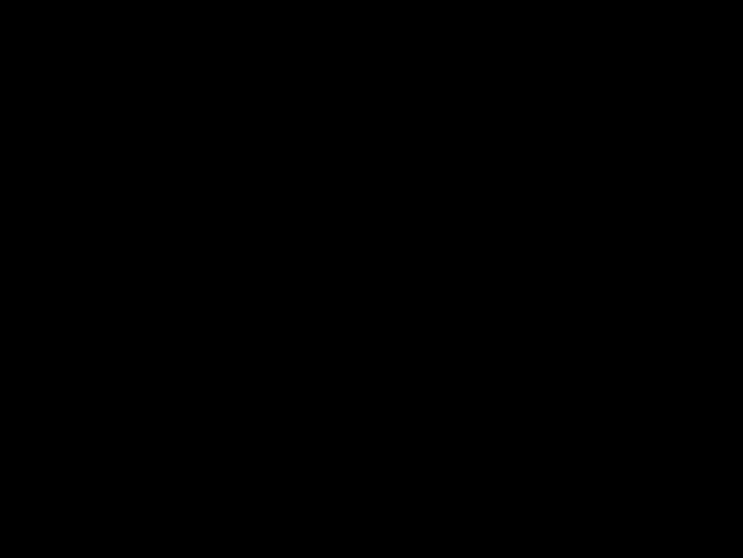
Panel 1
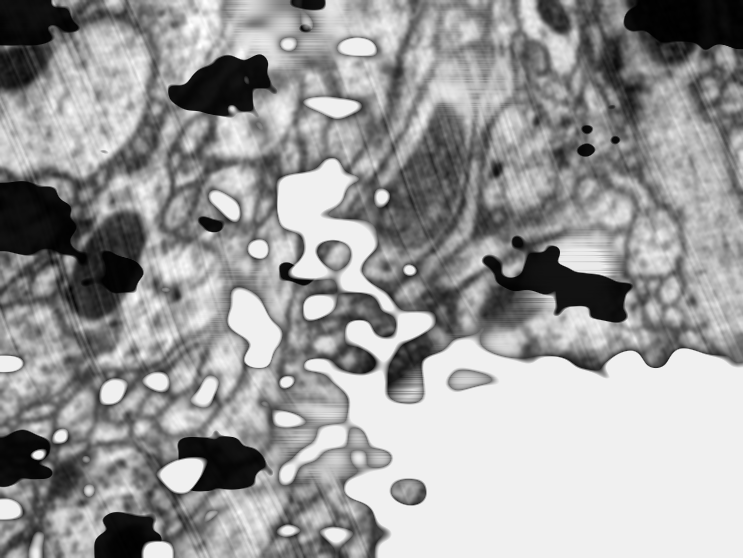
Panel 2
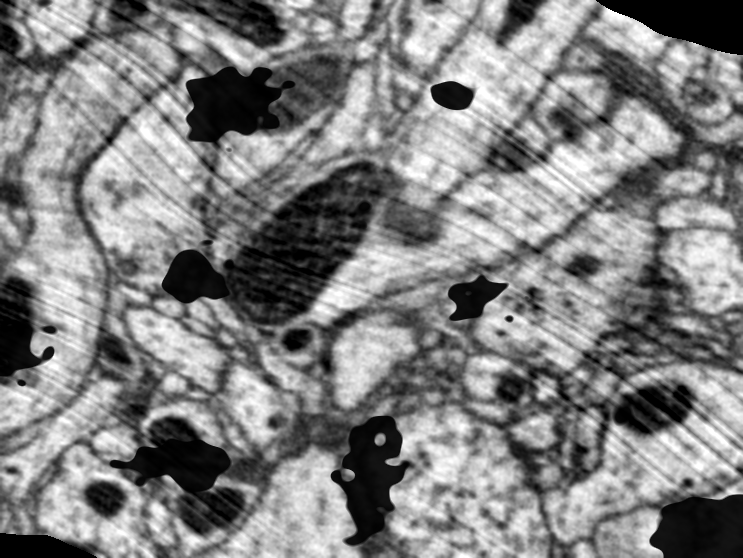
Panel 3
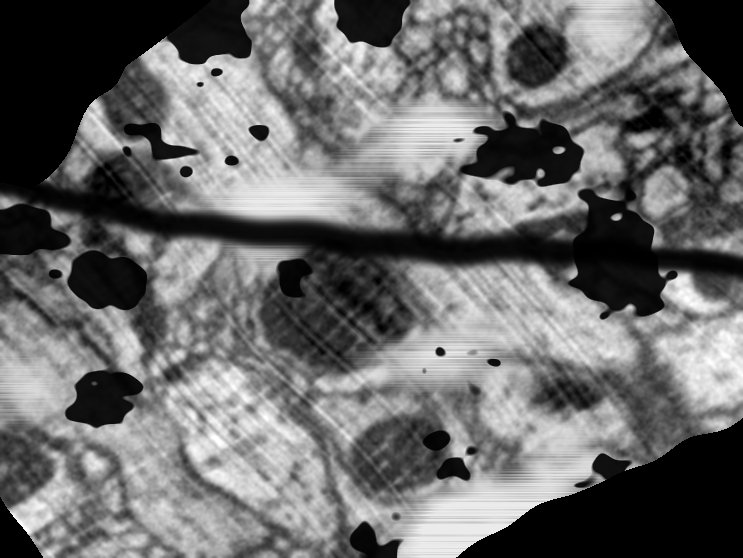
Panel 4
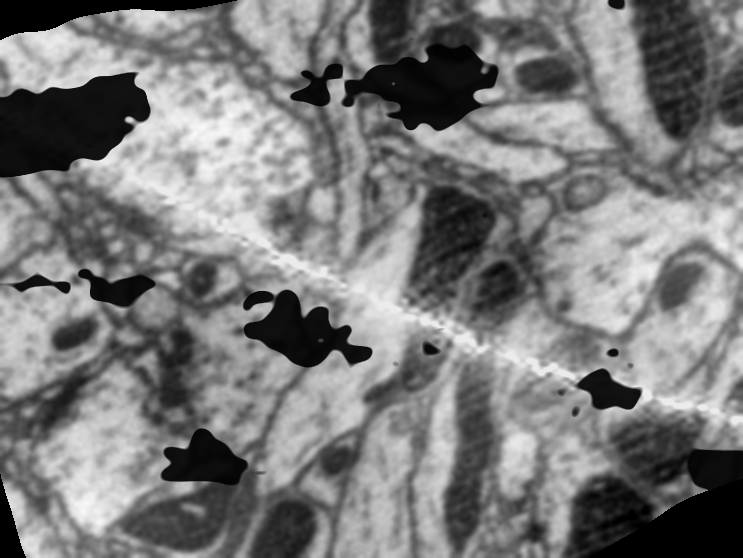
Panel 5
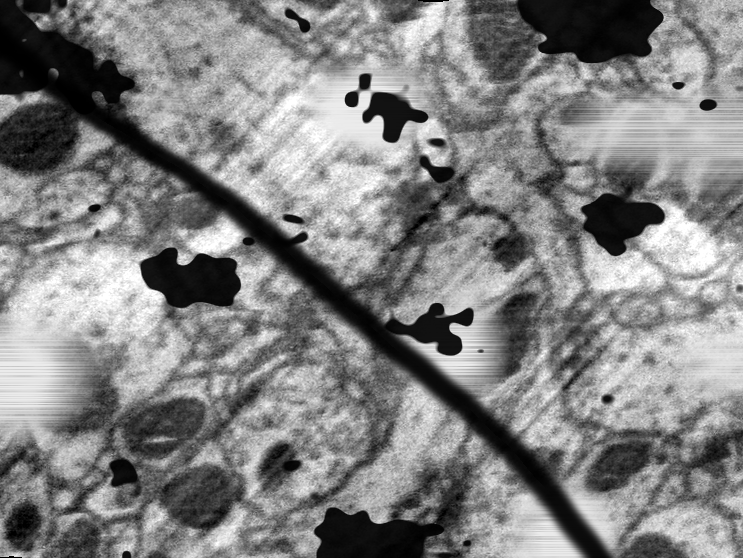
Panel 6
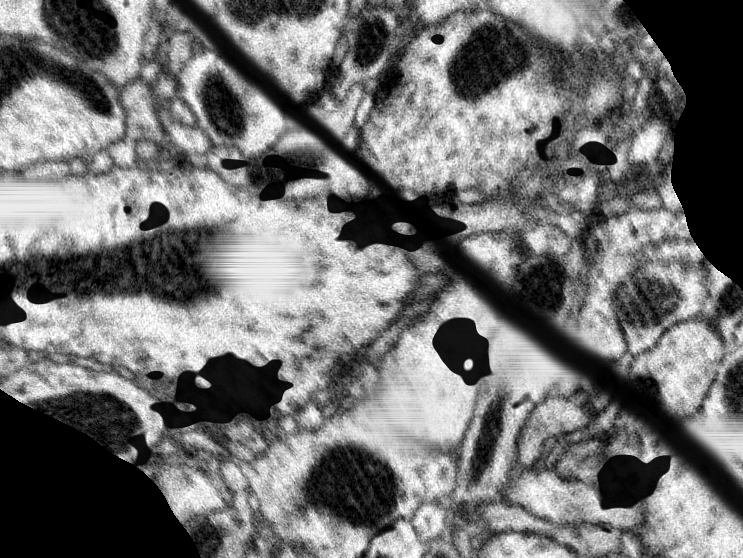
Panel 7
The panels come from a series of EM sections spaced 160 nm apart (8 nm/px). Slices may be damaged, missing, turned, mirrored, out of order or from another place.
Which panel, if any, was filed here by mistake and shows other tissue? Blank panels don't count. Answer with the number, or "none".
2

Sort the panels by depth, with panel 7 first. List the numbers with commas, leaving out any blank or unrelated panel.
7, 6, 5, 3, 4

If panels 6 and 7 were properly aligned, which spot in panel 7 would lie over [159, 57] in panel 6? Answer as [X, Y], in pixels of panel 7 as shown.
[75, 253]

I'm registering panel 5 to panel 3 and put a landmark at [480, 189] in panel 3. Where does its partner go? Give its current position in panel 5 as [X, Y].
[339, 409]

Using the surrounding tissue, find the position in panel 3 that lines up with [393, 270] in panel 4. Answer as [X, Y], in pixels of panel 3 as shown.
[357, 248]

